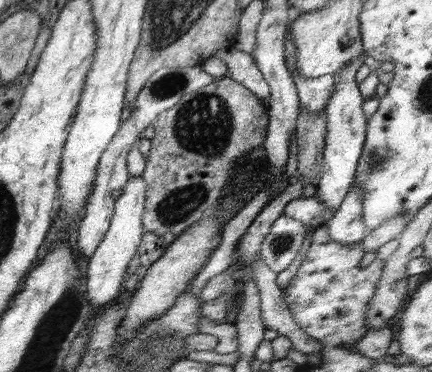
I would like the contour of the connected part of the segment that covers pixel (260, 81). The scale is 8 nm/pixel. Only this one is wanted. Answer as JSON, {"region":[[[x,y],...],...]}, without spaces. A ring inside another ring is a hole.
{"region":[[[234,46],[220,48],[215,57],[223,59],[228,68],[228,76],[248,88],[264,102],[270,100],[271,89],[251,53],[237,50]]]}

